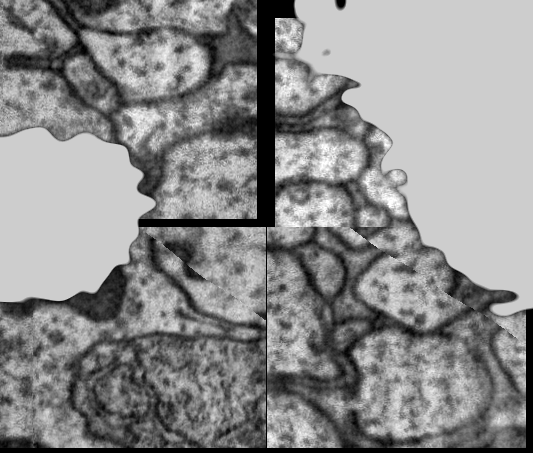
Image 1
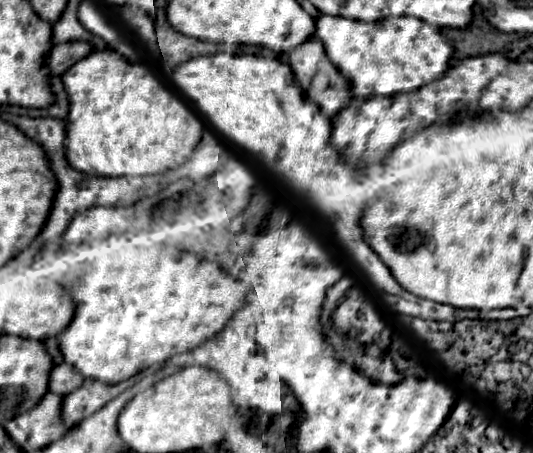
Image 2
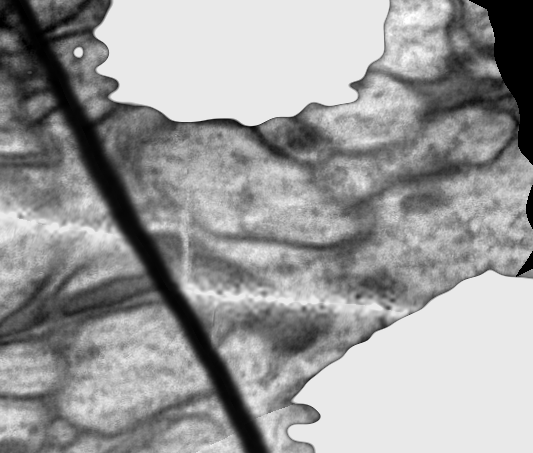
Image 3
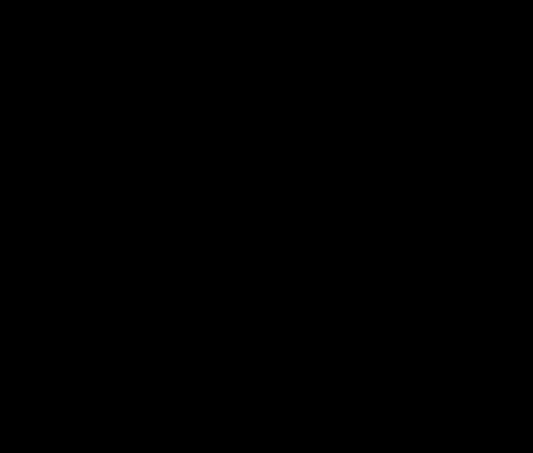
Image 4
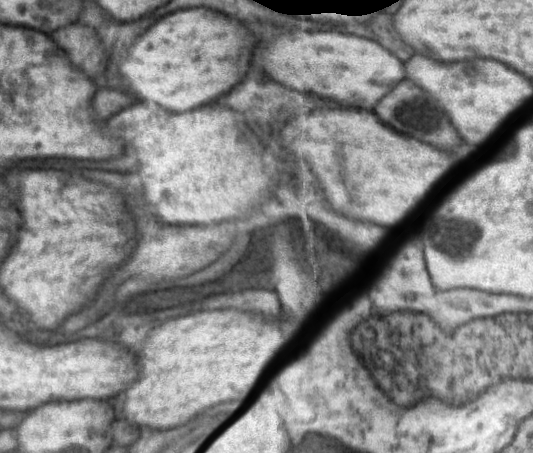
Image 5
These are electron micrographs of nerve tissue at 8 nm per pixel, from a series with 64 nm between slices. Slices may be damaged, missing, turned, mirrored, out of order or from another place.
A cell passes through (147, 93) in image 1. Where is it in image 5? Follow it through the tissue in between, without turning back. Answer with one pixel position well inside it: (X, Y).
(491, 105)

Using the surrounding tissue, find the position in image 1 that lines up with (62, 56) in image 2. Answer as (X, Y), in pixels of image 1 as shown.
(351, 330)

